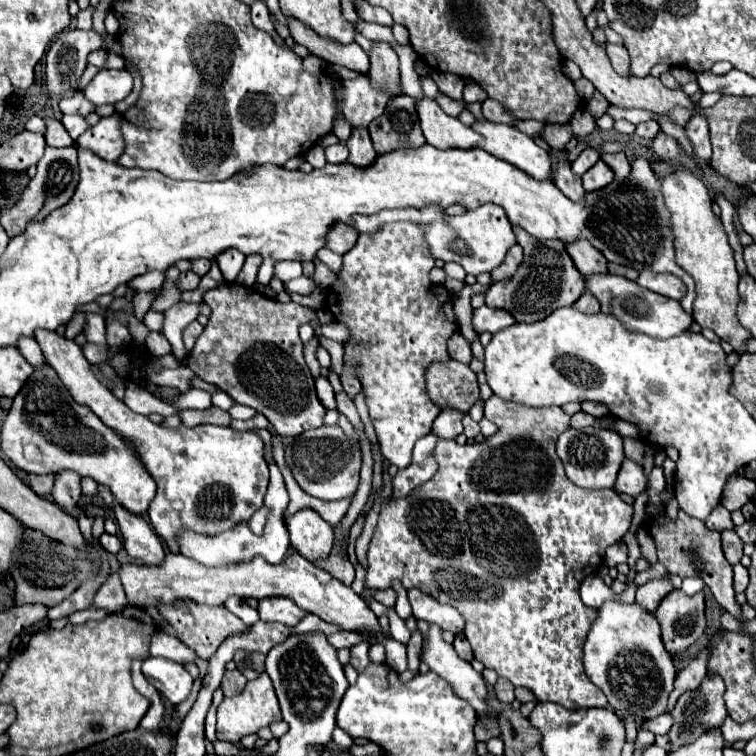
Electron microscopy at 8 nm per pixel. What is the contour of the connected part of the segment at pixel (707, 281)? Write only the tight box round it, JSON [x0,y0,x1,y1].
[661,171,751,353]

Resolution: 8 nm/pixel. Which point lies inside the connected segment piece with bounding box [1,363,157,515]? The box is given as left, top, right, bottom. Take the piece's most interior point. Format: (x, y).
(46, 431)

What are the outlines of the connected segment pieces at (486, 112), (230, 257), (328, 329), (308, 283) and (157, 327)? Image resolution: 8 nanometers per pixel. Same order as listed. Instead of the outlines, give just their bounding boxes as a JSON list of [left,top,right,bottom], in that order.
[[483,99,515,125],[217,251,245,283],[315,323,349,343],[287,277,315,295],[143,310,163,331]]

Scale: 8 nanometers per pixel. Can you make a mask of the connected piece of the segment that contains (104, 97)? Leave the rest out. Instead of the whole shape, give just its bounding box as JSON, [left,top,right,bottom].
[83,69,133,105]

